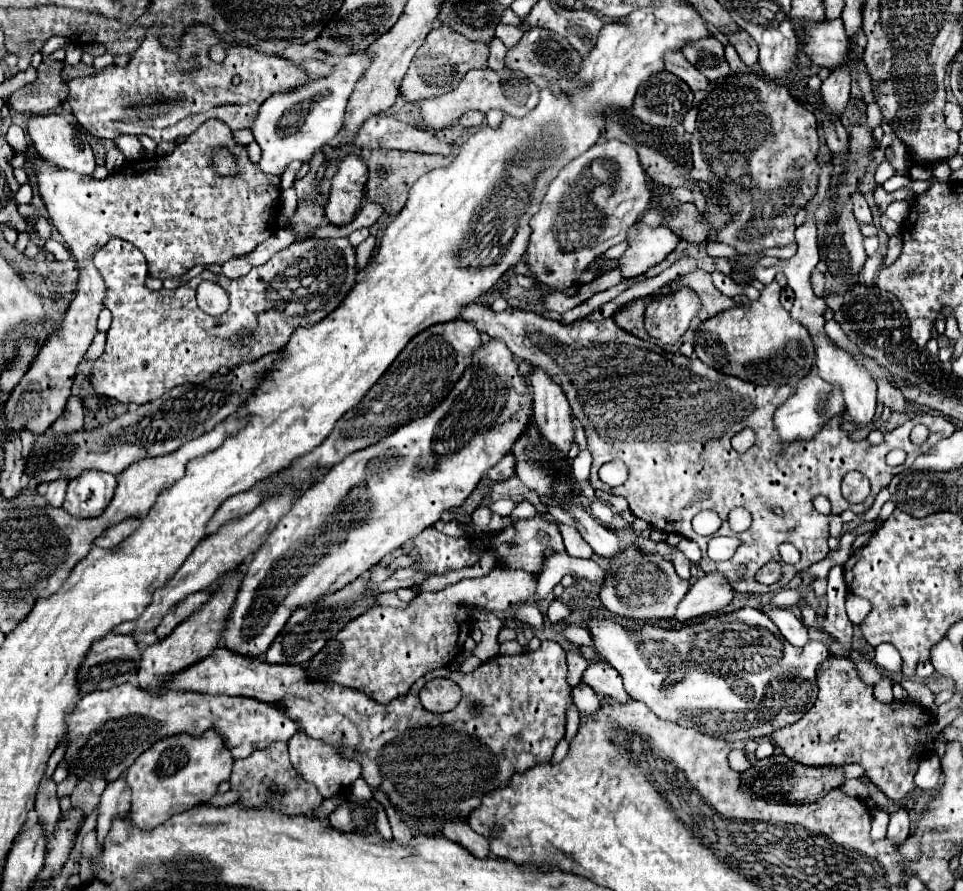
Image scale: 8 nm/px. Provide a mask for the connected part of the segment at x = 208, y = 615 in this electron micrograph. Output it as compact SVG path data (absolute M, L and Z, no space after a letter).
M237 571L223 575L221 591L213 593L213 599L209 603L205 603L201 611L191 615L179 627L175 627L175 631L169 637L165 637L163 641L159 641L159 643L155 643L155 645L151 645L143 651L143 659L141 659L141 667L139 667L139 675L137 675L139 689L145 689L149 693L163 691L165 681L169 677L181 673L183 669L189 669L189 665L195 665L197 661L209 657L219 647L221 631L225 627L225 621L231 613L231 607L235 603L235 595L237 595L237 589L239 589L237 577L241 577L241 573L237 573Z

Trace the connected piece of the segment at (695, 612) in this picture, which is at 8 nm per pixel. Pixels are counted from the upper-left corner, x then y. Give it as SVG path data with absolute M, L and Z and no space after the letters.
M707 573L699 577L685 599L679 603L679 609L675 613L677 621L687 621L705 613L719 611L727 607L735 597L735 589L721 573Z

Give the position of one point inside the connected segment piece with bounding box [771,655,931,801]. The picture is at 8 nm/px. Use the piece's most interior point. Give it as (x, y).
(847, 724)

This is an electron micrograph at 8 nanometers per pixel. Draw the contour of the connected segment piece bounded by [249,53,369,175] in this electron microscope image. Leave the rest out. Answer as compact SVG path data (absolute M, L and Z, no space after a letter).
M365 53L341 57L329 77L309 81L293 93L269 97L269 101L261 105L257 119L249 129L261 147L259 167L263 173L283 175L293 161L309 163L315 151L319 151L337 135L343 125L345 105L349 101L349 95L353 93L357 77L361 77L361 73L365 71L365 65L369 65L369 57L365 57Z

